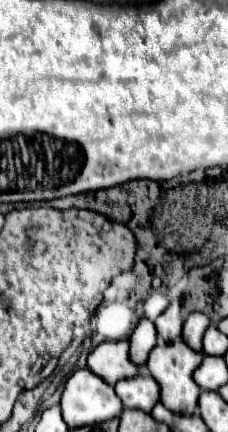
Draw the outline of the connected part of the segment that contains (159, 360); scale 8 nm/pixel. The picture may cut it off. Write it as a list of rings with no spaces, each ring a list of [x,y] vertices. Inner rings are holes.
[[[176,340],[174,344],[158,344],[152,352],[150,358],[146,362],[150,374],[158,380],[158,384],[162,386],[162,404],[166,408],[170,408],[172,412],[182,412],[182,414],[194,414],[196,406],[198,406],[198,396],[200,396],[200,388],[194,382],[192,374],[194,370],[202,364],[204,352],[196,352],[192,350],[184,340]]]

